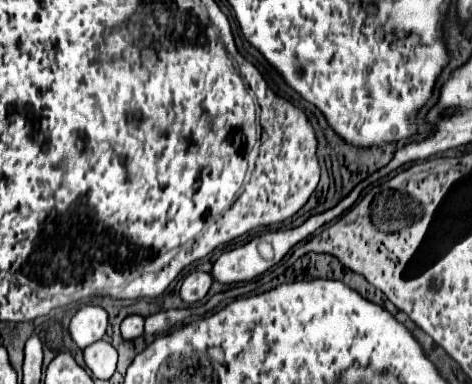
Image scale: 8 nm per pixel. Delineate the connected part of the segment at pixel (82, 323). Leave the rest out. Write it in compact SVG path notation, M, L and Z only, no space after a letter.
M83 306L71 320L69 332L79 348L101 340L107 330L107 312L101 306Z

